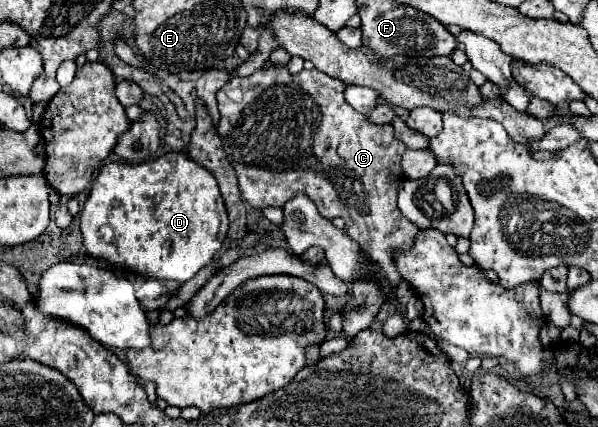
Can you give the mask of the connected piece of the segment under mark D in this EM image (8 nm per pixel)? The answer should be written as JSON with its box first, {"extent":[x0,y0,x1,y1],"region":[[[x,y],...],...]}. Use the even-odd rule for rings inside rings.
{"extent":[80,152,228,280],"region":[[[168,152],[142,164],[108,162],[96,176],[88,200],[80,212],[80,232],[90,258],[120,272],[158,280],[190,280],[202,266],[214,260],[228,230],[228,216],[216,178],[182,152]]]}

